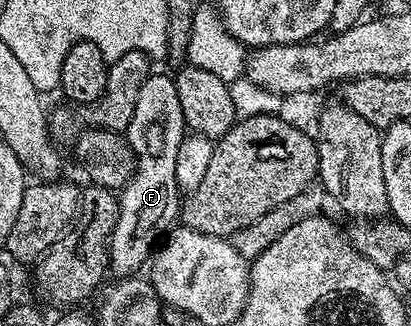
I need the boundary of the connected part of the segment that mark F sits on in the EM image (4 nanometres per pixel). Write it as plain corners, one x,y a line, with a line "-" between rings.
159,72
149,74
142,88
138,88
134,116
126,131
128,143
132,145
136,157
136,171
118,194
116,223
112,238
108,241
108,260
113,275
135,275
139,271
136,269
152,258
158,243
179,219
182,191
174,176
174,163
178,156
178,144
182,144
185,133
182,104
178,104
175,81

